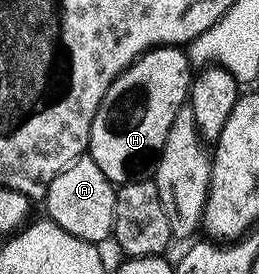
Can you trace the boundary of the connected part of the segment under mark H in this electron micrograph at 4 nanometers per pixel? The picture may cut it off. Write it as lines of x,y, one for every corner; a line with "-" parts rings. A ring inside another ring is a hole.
159,45
155,49
145,50
113,80
111,87
107,87
107,95
103,95
103,103
99,103
99,111
95,111
95,119
91,123
87,153
114,186
149,179
156,174
157,160
167,143
167,131
171,131
175,115
179,115
189,100
189,87
193,84
194,76
188,52
184,48

